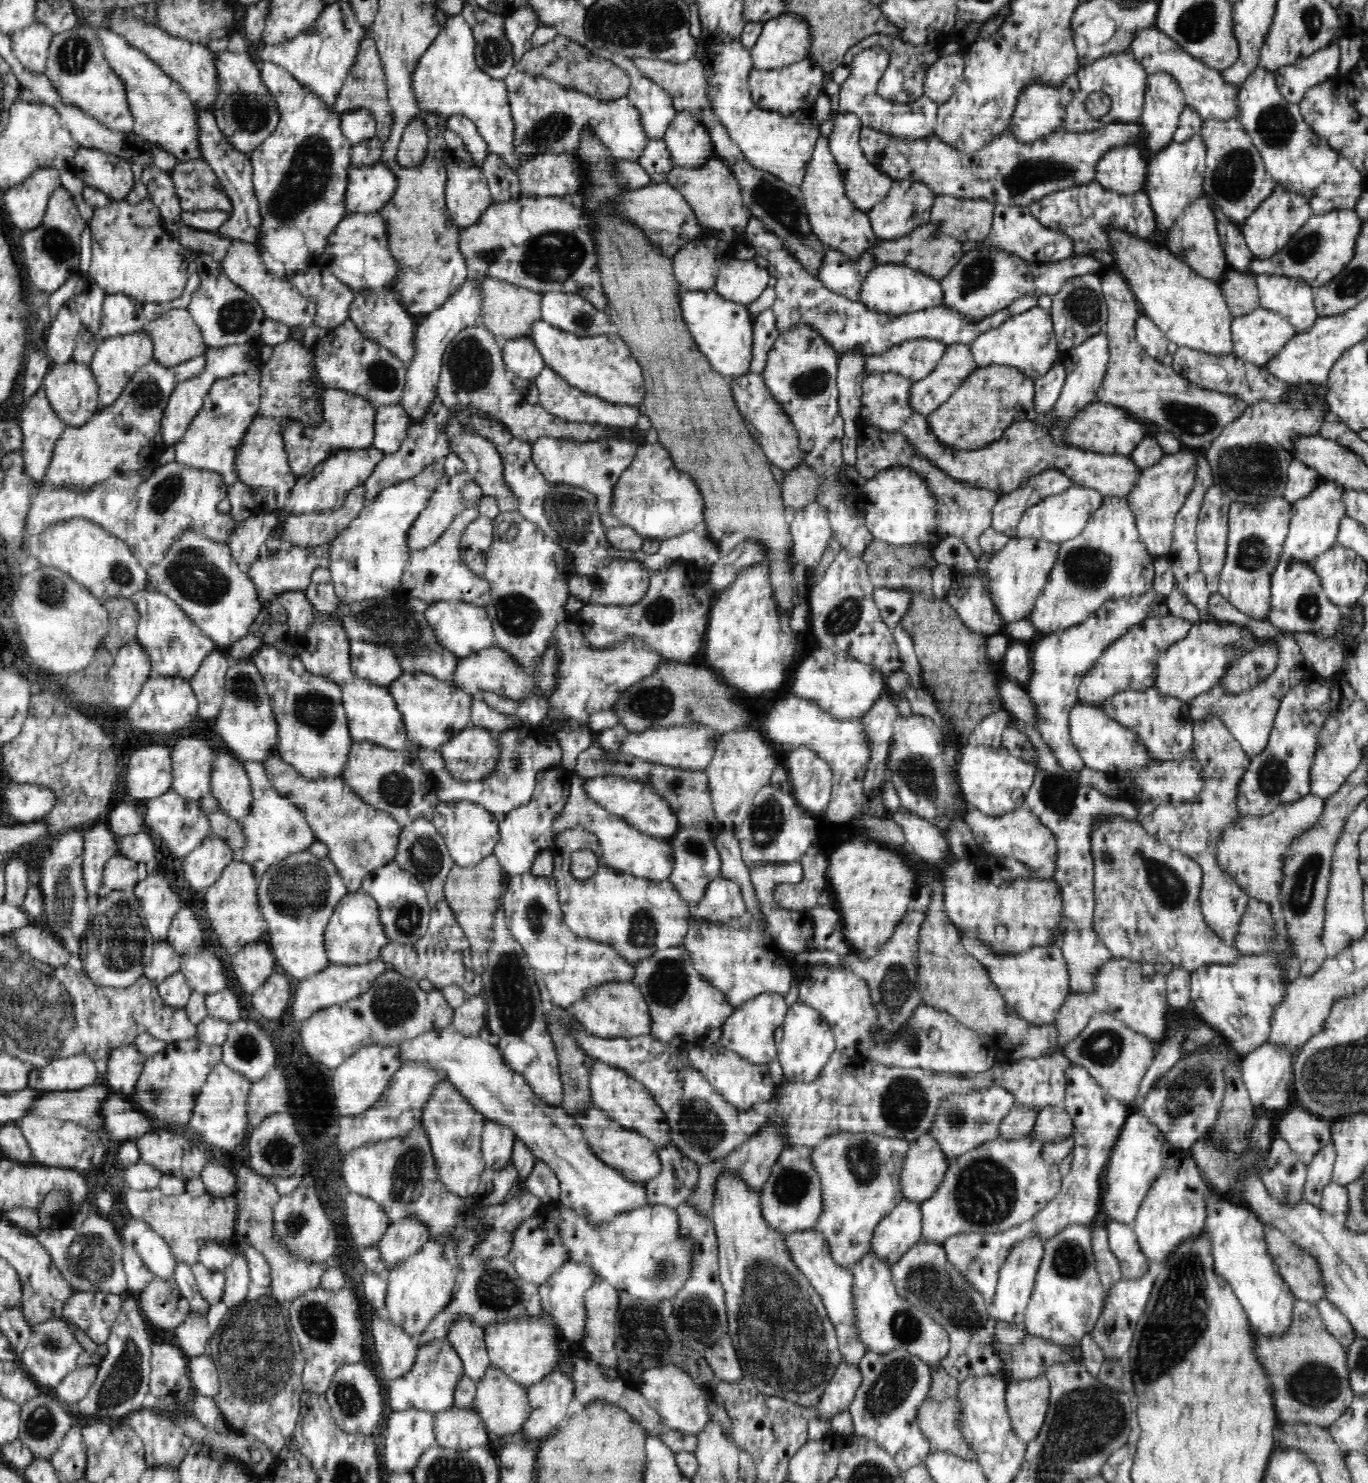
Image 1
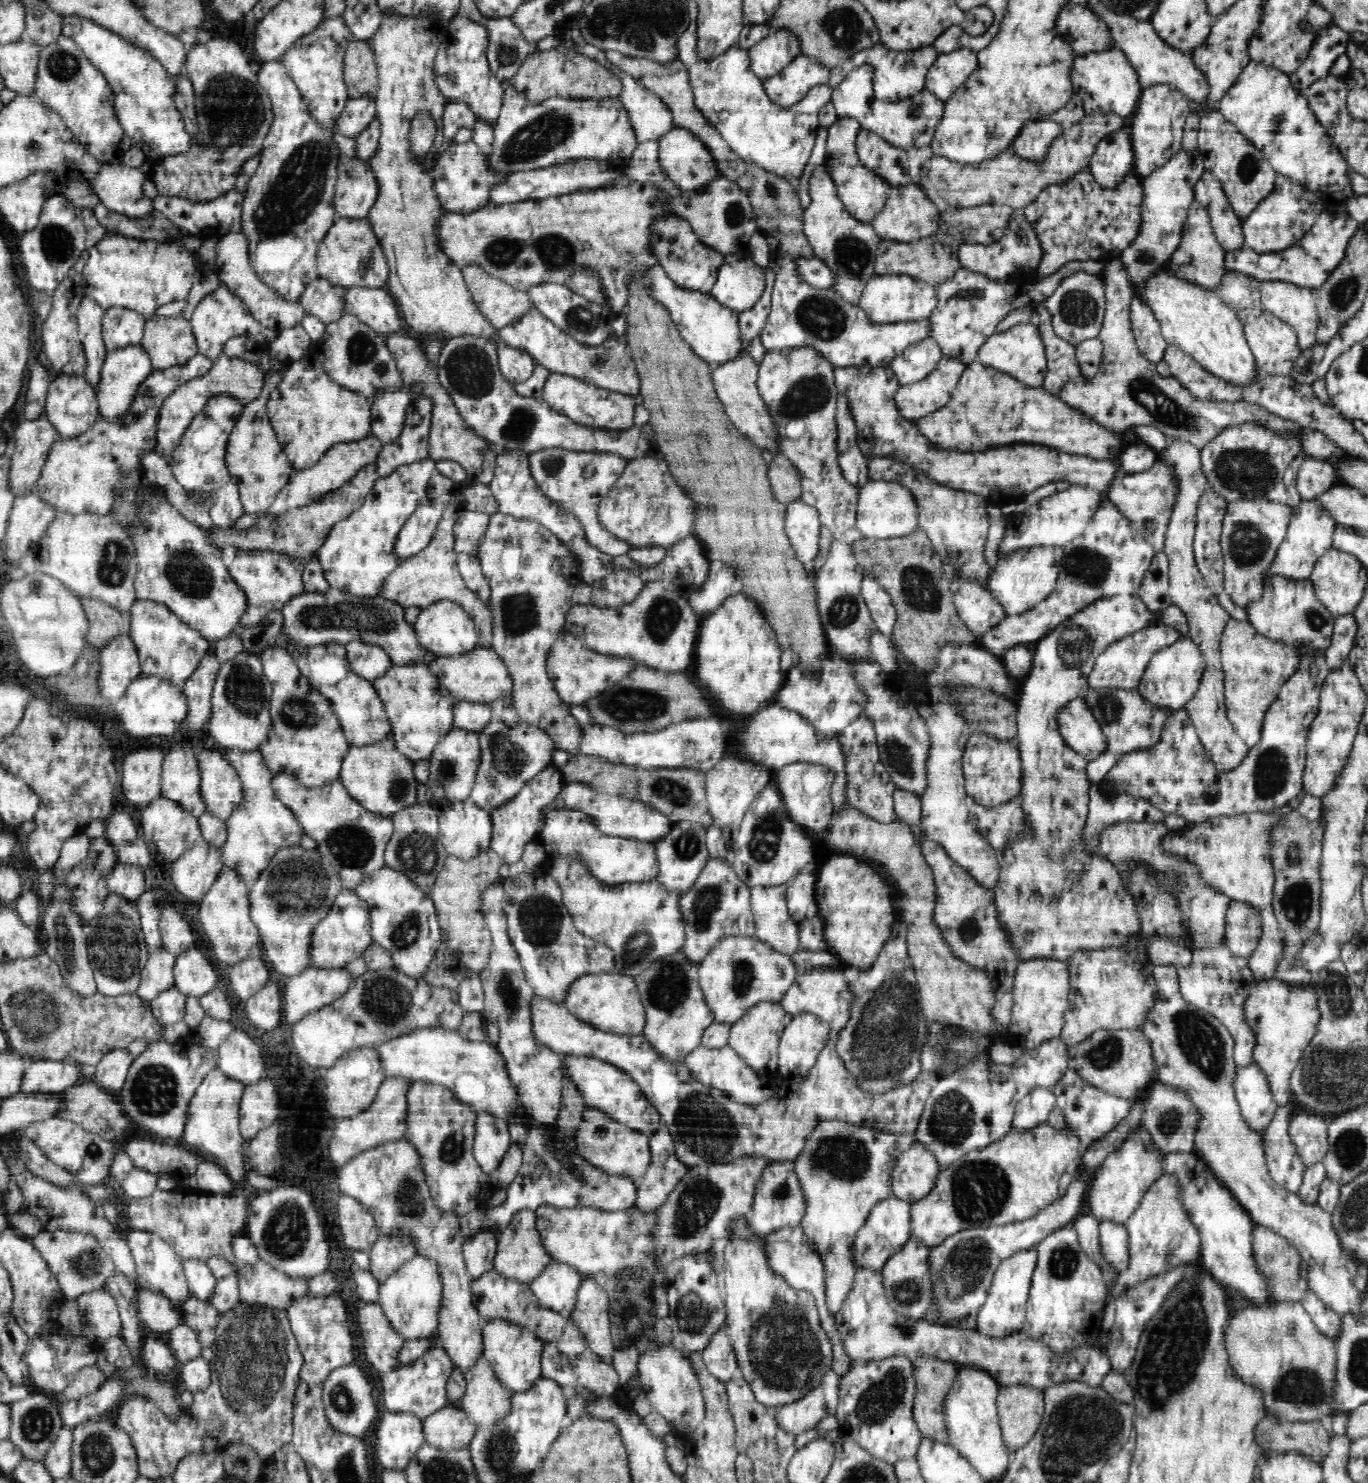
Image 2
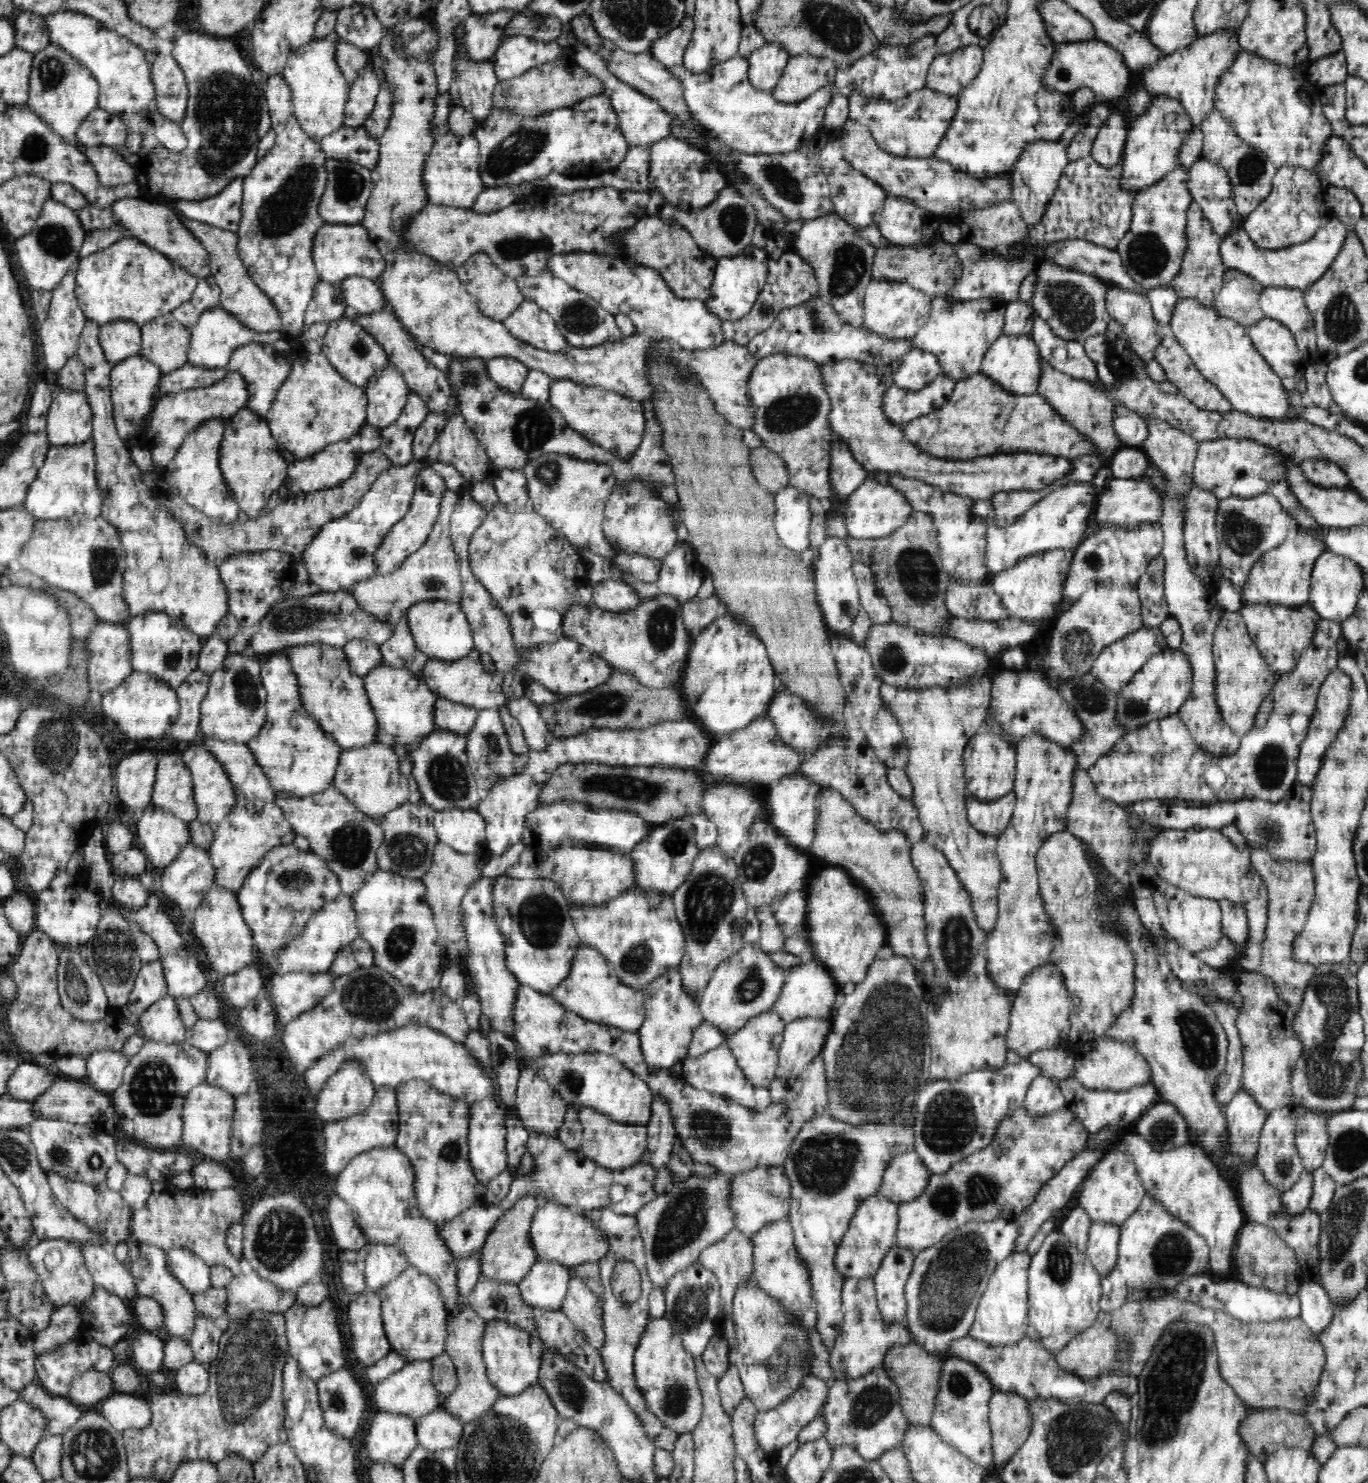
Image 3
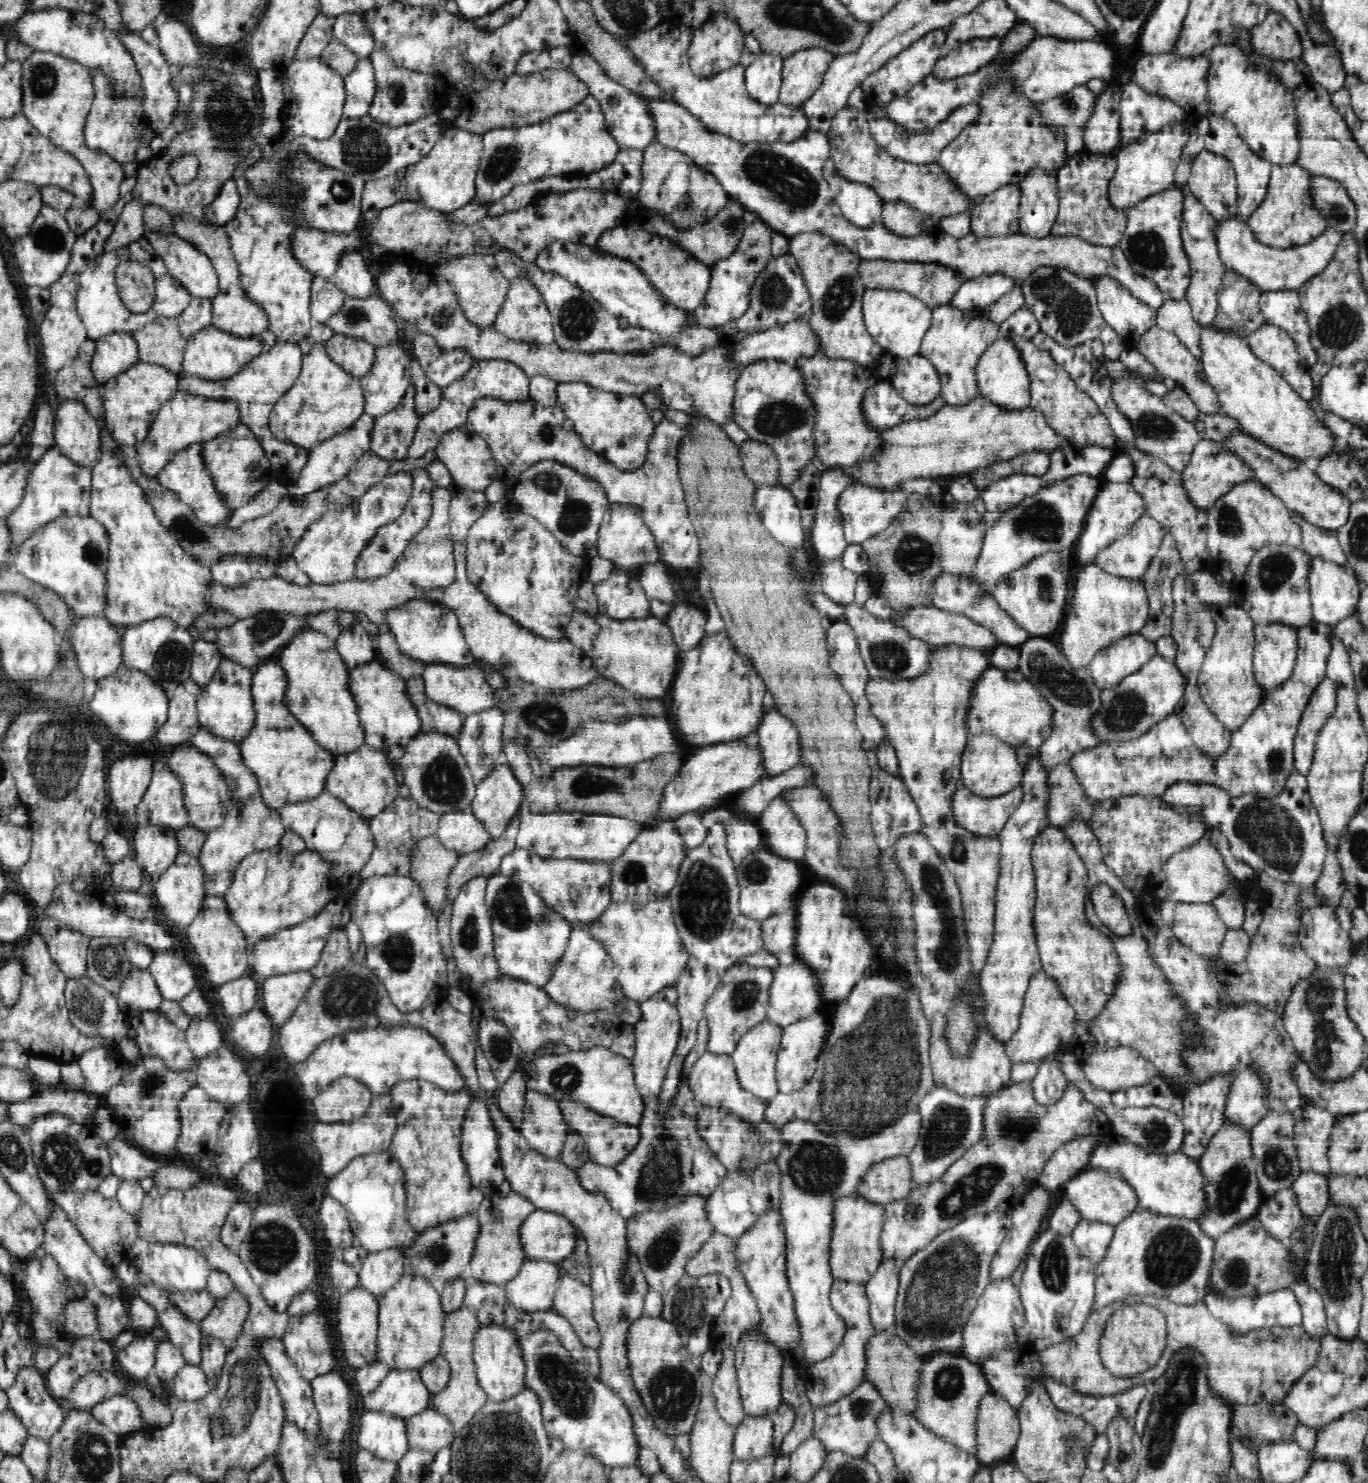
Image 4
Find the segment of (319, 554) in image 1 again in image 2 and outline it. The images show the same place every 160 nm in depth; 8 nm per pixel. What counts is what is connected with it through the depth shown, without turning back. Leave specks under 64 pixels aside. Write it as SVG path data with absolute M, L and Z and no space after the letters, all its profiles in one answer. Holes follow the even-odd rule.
M232 545L224 546L221 557L223 558L223 563L226 565L227 572L229 572L232 579L234 579L234 583L236 583L238 588L242 589L242 592L246 595L246 610L239 620L242 625L248 627L253 624L258 625L260 620L262 620L270 610L281 610L290 599L306 592L304 580L302 579L305 567L304 560L292 559L285 553L274 550L236 549L232 547Z

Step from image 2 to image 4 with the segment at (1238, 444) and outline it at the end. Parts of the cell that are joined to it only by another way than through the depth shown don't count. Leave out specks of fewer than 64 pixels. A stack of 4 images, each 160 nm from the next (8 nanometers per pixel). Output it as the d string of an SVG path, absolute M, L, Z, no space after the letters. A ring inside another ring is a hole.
M1202 439L1195 445L1190 464L1181 474L1182 486L1186 489L1192 505L1206 510L1214 506L1220 498L1224 498L1234 486L1246 481L1258 481L1254 472L1244 463L1244 459L1238 458L1232 451L1224 450L1219 441L1207 439ZM1294 511L1289 513L1290 518L1301 526L1302 547L1312 559L1319 557L1324 561L1347 565L1346 555L1344 555L1344 551L1342 551L1336 535L1331 529L1322 529L1310 524Z

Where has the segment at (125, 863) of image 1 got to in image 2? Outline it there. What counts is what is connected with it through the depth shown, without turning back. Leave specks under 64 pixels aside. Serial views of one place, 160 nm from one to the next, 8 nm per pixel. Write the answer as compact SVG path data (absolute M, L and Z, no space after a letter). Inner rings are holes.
M116 863L107 879L109 892L124 896L128 901L136 902L146 891L144 869L130 864Z

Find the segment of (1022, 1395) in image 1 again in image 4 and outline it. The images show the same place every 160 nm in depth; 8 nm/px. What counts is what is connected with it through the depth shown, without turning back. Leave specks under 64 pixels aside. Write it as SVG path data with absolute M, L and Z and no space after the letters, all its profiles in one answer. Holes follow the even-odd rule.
M991 1392L982 1398L975 1433L977 1459L982 1465L1012 1455L1020 1433L1018 1412L1003 1397Z

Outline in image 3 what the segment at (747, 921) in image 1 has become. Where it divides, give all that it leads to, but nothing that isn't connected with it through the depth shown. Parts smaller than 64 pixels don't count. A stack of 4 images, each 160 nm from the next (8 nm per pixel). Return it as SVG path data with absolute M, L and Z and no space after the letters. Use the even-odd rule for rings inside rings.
M717 845L702 849L695 856L691 873L672 893L672 900L685 938L685 956L679 965L682 985L686 994L696 994L699 998L720 962L744 946L758 944L761 928L745 928L744 916L750 905L738 881L737 864Z

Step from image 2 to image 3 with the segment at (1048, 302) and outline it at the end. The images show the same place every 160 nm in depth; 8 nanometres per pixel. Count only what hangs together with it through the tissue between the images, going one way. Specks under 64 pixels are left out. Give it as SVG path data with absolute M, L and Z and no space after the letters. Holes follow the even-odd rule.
M1042 261L1034 273L1037 274L1037 279L1030 303L1037 316L1047 322L1056 336L1082 343L1086 338L1106 331L1110 319L1105 307L1109 283L1092 274Z

